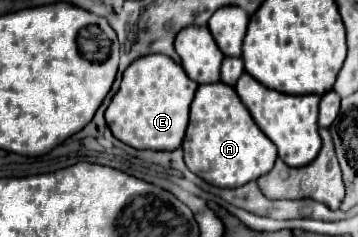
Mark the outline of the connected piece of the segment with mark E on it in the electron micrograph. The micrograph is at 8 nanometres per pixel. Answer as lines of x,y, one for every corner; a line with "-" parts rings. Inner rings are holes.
144,55
138,57
134,63
128,65
124,71
122,83
118,93
112,97
108,109
106,109
106,123
116,139
122,143
136,147
136,149
154,149
154,151
174,151
182,145
184,131
188,125
188,107
194,99
194,93
198,89
198,83
192,81
182,65
174,63
168,55

